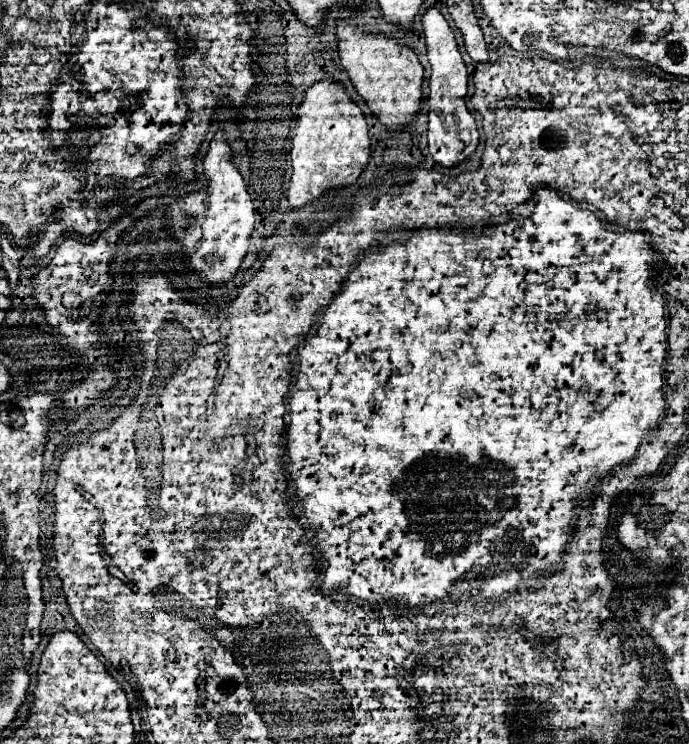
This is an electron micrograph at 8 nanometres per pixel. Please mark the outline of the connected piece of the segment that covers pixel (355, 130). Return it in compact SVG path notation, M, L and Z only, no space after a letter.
M319 81L307 89L305 101L299 107L291 149L293 177L289 185L289 207L297 211L331 189L355 185L369 163L369 145L365 115L339 83Z

